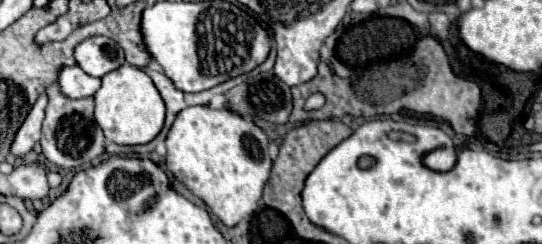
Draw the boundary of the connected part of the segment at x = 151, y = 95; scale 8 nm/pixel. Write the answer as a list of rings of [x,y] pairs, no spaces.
[[[123,64],[103,76],[101,88],[95,92],[95,120],[103,128],[107,140],[121,146],[139,146],[151,142],[163,128],[165,102],[153,80],[139,68]]]

